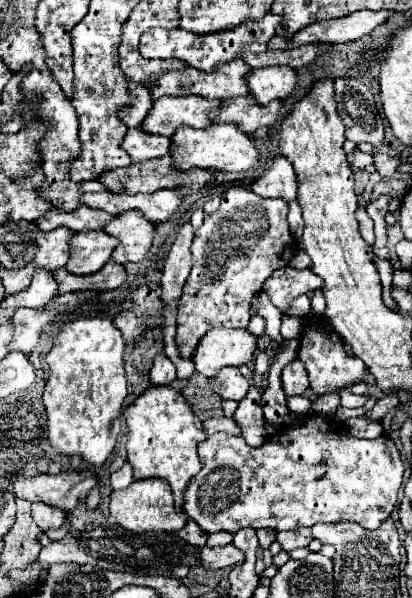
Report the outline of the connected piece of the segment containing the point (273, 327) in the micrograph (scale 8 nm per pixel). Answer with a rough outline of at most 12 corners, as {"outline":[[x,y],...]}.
{"outline":[[264,292],[252,298],[252,306],[266,320],[266,334],[278,344],[282,312],[268,302]]}

